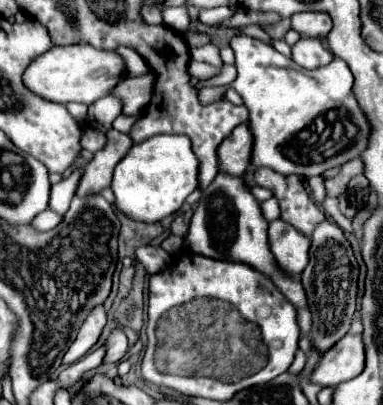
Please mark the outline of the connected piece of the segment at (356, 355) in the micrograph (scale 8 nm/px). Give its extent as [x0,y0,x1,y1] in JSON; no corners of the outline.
[309,335,365,387]

